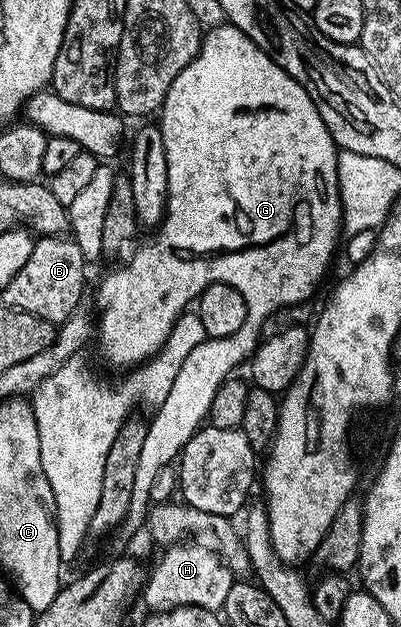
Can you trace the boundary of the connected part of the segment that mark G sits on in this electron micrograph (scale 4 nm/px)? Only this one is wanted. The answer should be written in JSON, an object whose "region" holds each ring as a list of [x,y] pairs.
{"region":[[[226,24],[224,26],[211,26],[204,31],[201,47],[197,53],[197,58],[175,76],[175,81],[171,88],[167,88],[167,96],[163,100],[159,111],[159,125],[163,132],[163,148],[167,148],[167,188],[169,189],[169,202],[165,206],[165,218],[160,226],[156,227],[154,236],[150,242],[142,241],[129,255],[127,261],[118,270],[113,270],[101,283],[96,283],[96,313],[99,317],[95,322],[95,338],[101,341],[101,354],[113,366],[133,366],[145,364],[152,359],[153,355],[161,352],[162,346],[173,331],[173,326],[177,323],[177,317],[186,313],[201,297],[211,284],[231,284],[243,296],[247,304],[247,320],[239,332],[235,332],[231,338],[219,338],[207,340],[203,345],[197,346],[191,356],[179,368],[179,373],[175,376],[175,381],[171,384],[171,390],[167,394],[163,404],[156,407],[155,416],[148,421],[143,438],[142,451],[139,452],[138,465],[135,467],[135,483],[131,488],[130,507],[127,508],[127,516],[118,526],[115,536],[123,541],[129,541],[141,528],[146,525],[148,513],[151,509],[150,492],[152,481],[155,480],[156,473],[162,467],[172,465],[179,457],[183,447],[191,436],[197,433],[209,415],[211,401],[215,398],[215,392],[223,384],[223,380],[230,377],[236,368],[250,361],[254,350],[259,345],[262,337],[261,325],[268,323],[273,315],[287,306],[299,306],[308,303],[308,298],[317,290],[317,285],[325,278],[325,269],[329,266],[329,261],[333,258],[333,253],[337,250],[337,237],[342,237],[341,228],[341,201],[339,200],[339,188],[337,187],[337,155],[339,147],[334,142],[323,116],[315,108],[311,96],[303,87],[285,71],[280,64],[275,61],[255,40],[251,40],[237,26]]]}

